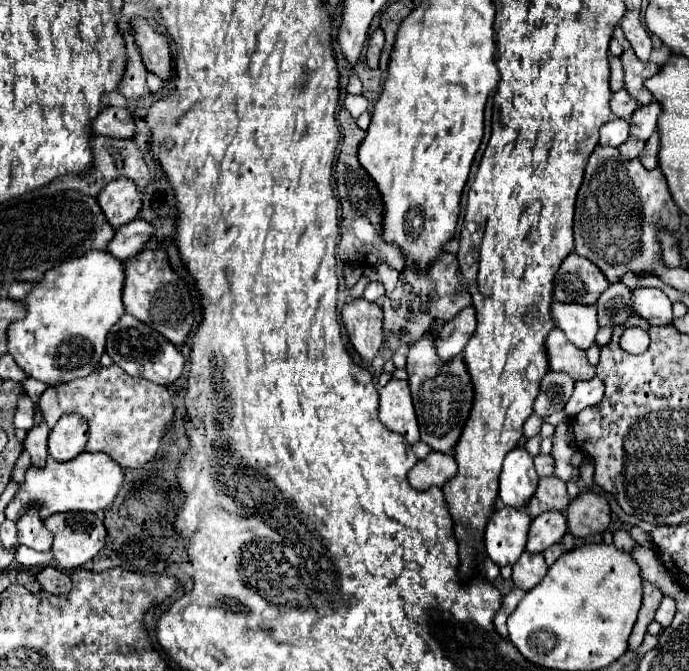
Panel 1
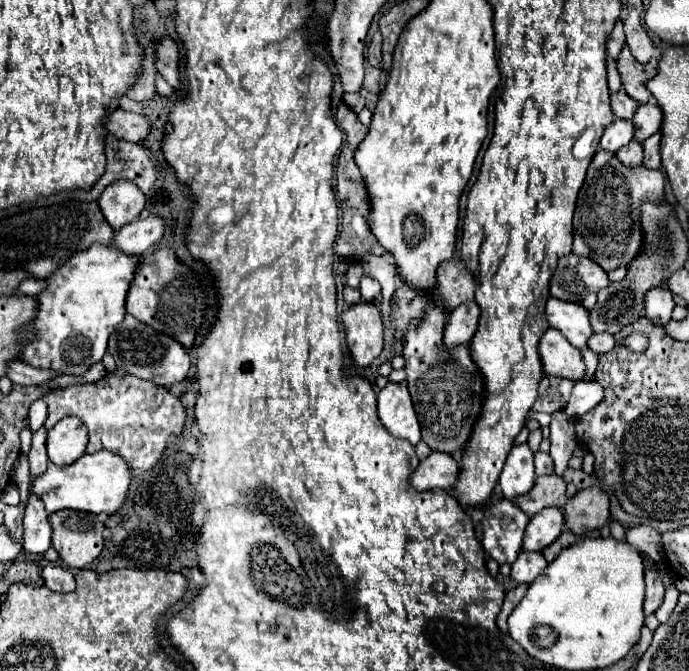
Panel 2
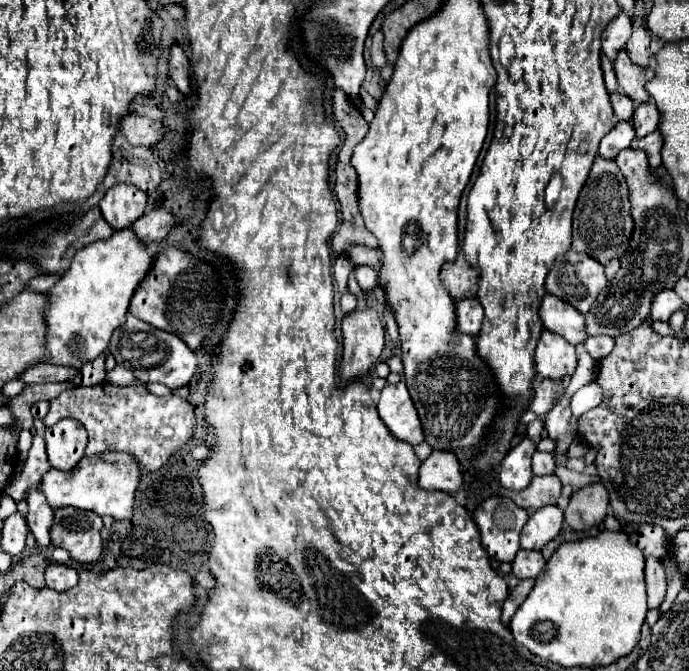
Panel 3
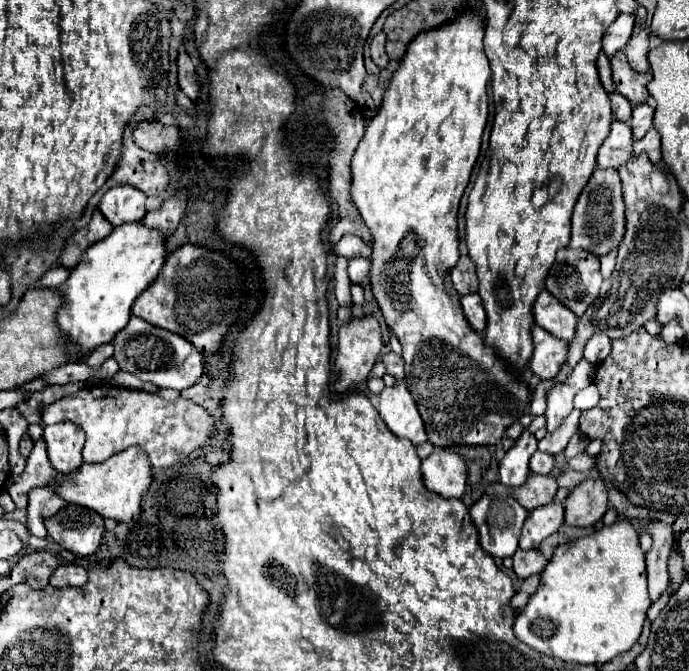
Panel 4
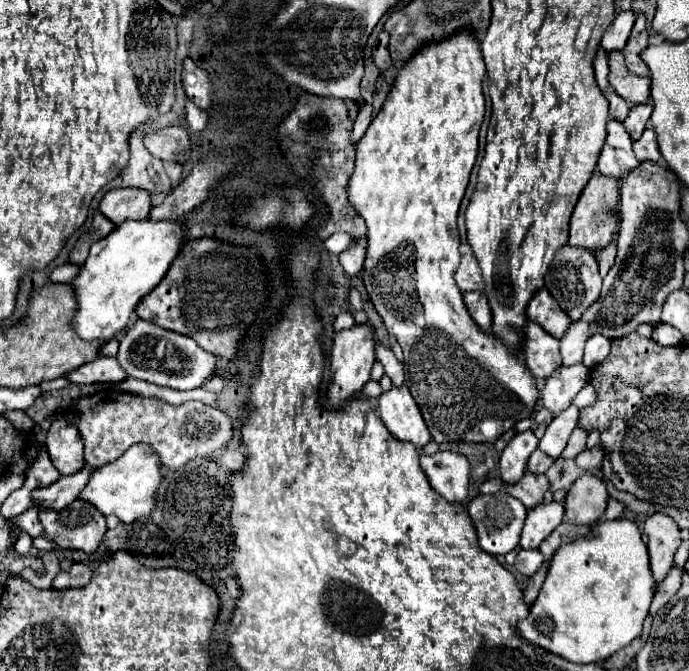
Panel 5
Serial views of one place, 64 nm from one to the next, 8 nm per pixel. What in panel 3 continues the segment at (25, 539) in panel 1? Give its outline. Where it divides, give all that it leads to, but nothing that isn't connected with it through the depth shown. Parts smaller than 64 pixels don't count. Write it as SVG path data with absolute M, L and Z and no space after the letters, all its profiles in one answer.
M32 490L28 492L28 528L36 536L38 548L46 548L50 544L50 526L54 520L54 510L50 508L44 492Z

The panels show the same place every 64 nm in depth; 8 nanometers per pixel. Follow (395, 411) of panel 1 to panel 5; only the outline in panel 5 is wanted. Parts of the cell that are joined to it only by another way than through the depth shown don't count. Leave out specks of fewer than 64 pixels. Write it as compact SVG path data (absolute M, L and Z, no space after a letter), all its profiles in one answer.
M406 386L384 392L378 398L378 410L384 426L396 440L410 442L416 450L424 448L432 440L422 412Z

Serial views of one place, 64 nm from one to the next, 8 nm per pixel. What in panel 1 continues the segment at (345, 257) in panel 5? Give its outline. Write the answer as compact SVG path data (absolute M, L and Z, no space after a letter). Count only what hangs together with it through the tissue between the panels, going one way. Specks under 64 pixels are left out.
M368 282L368 286L364 288L364 298L368 302L378 302L384 296L384 286L380 282Z

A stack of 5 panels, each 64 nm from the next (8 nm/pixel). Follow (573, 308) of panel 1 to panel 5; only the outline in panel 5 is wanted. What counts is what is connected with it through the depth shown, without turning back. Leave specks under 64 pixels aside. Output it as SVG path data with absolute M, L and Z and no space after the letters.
M540 288L532 296L532 300L528 302L528 308L526 308L526 316L532 322L540 324L554 338L560 338L572 322L572 320L568 320L568 316L564 316L564 312L560 312L560 306L556 304L556 300L552 300L552 296L548 294L546 288Z

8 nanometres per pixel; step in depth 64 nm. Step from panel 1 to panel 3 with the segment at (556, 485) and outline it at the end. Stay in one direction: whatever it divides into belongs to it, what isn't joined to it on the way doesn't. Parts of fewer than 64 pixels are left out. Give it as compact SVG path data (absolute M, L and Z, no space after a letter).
M554 474L534 476L532 482L528 484L528 488L524 488L520 492L508 490L508 498L512 498L524 510L532 512L542 506L556 504L556 500L560 498L560 490L562 490L562 482L558 480L558 476L554 476Z

